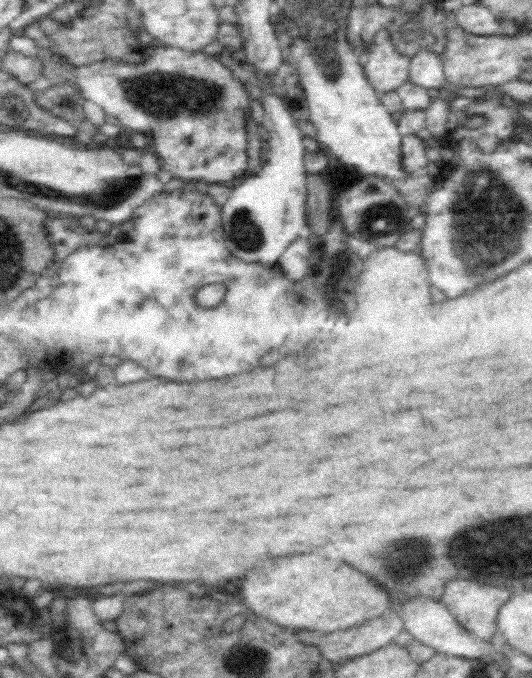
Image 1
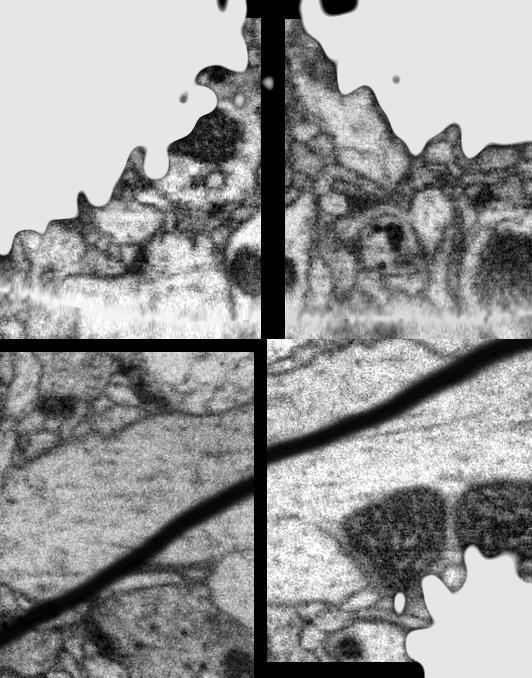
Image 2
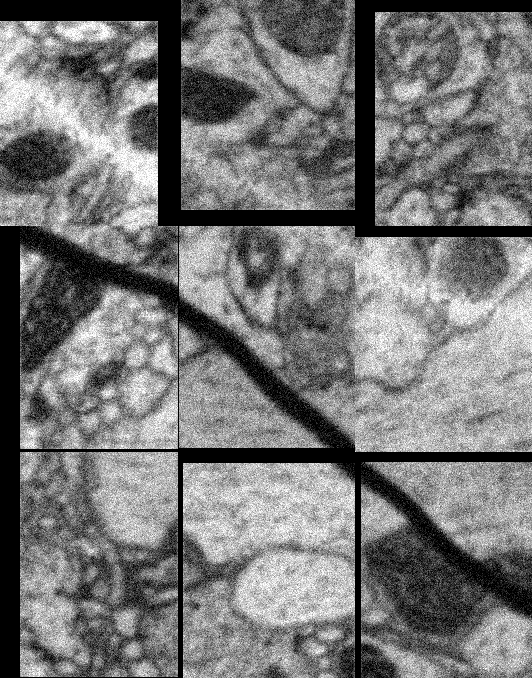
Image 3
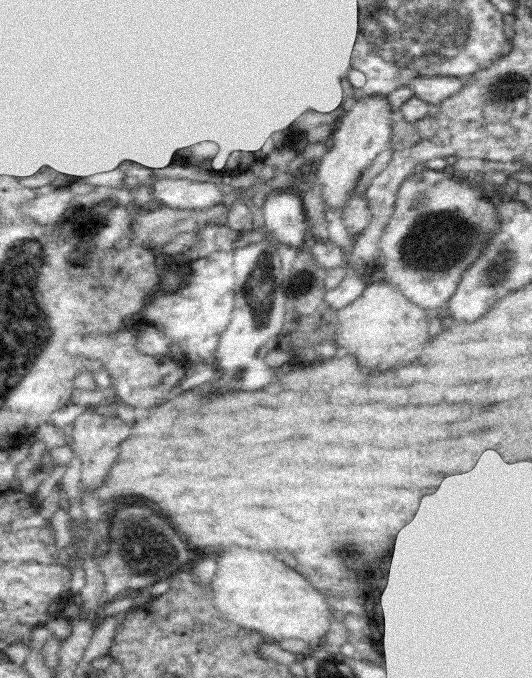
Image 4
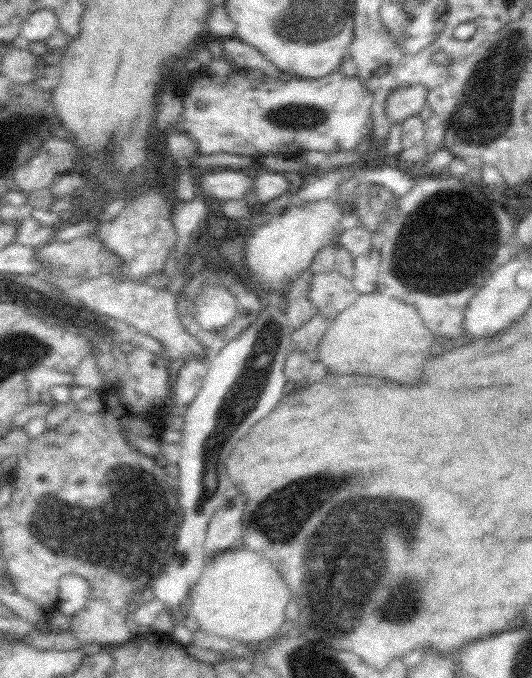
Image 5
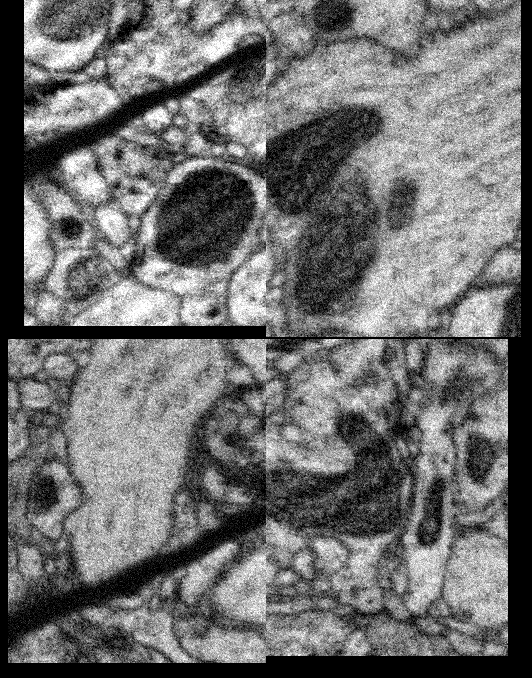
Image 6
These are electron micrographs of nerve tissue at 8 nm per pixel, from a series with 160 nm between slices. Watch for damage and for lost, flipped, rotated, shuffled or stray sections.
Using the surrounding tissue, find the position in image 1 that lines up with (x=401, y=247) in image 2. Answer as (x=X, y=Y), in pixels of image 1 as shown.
(x=377, y=213)

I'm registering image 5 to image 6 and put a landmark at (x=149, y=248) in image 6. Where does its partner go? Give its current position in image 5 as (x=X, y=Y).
(x=394, y=273)

